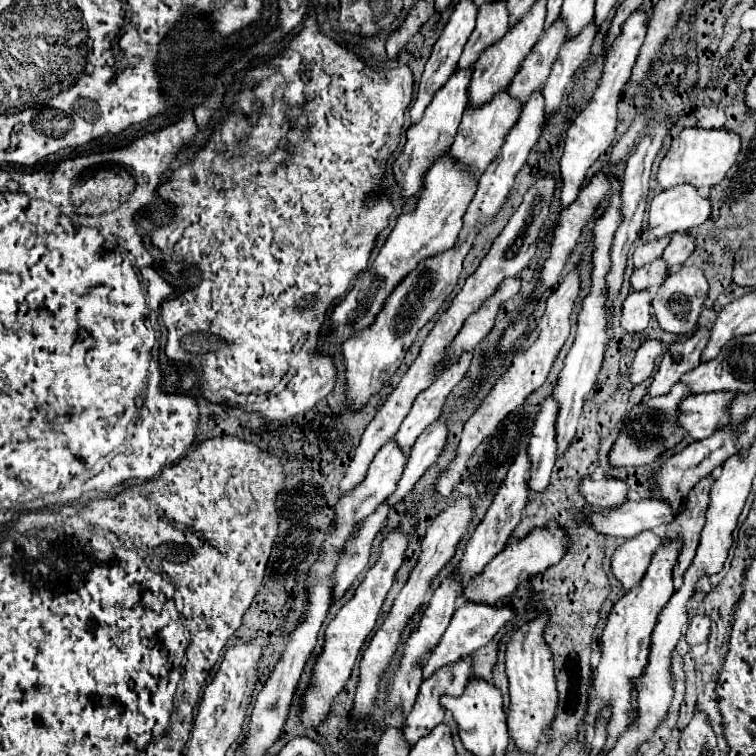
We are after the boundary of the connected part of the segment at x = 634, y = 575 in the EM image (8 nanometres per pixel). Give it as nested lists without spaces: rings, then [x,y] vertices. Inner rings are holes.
[[[645,531],[617,547],[611,559],[611,569],[625,591],[641,583],[653,555],[657,553],[657,549],[661,549],[661,545],[665,545],[665,539],[661,539],[653,531]]]

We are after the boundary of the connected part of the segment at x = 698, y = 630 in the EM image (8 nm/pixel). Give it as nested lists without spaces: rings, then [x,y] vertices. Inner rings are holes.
[[[695,615],[691,619],[691,625],[685,633],[685,639],[687,643],[693,647],[693,645],[701,645],[701,643],[707,643],[709,641],[709,633],[711,633],[711,621],[707,615]]]

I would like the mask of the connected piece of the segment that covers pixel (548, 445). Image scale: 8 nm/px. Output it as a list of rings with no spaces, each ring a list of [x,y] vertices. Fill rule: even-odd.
[[[549,397],[541,411],[535,415],[535,427],[533,435],[529,441],[529,459],[531,459],[531,469],[529,469],[529,493],[531,497],[541,495],[551,479],[551,469],[557,461],[555,453],[555,417],[557,417],[557,405],[553,397]]]

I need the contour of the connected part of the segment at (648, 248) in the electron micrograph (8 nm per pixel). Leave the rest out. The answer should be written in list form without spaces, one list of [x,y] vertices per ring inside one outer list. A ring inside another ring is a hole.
[[[661,237],[661,239],[653,239],[649,243],[645,243],[643,247],[637,247],[633,253],[633,265],[635,267],[643,267],[651,261],[655,261],[657,257],[663,255],[663,249],[669,245],[671,237]]]

